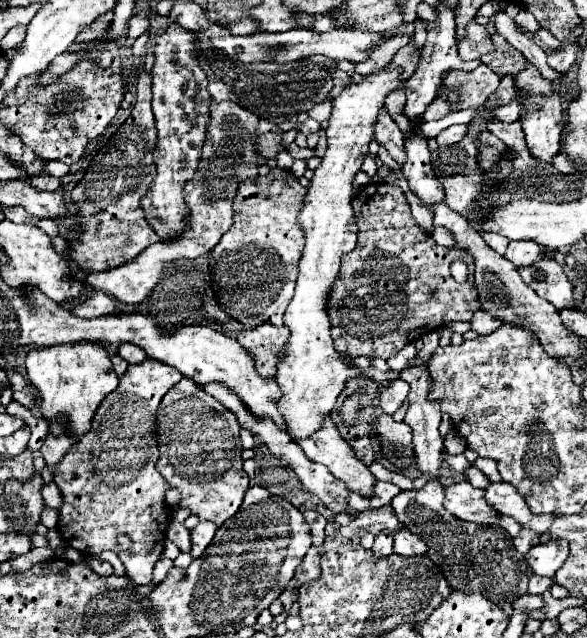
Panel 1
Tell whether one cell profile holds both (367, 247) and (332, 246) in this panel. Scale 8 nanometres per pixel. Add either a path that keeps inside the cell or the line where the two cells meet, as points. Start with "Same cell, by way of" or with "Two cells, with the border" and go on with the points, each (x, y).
Two cells, with the border (332, 326), (328, 315), (330, 295), (340, 276), (342, 257), (351, 253), (357, 245), (358, 226), (355, 222), (354, 208), (352, 207), (353, 196)

